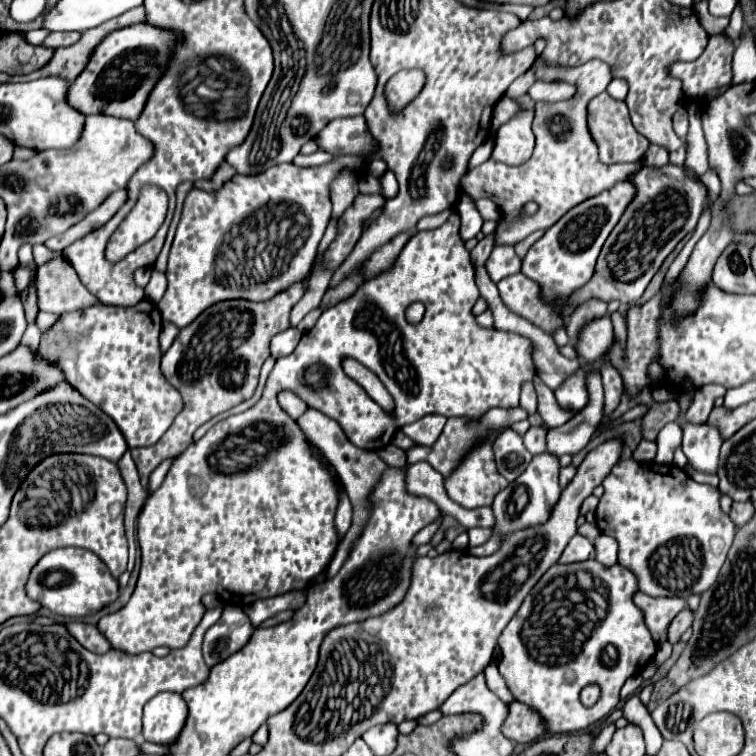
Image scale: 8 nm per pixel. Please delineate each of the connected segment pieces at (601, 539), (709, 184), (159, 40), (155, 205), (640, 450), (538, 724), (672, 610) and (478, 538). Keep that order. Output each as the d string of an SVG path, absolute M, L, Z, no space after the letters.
M600 534L594 540L594 548L596 548L596 560L600 560L604 566L610 566L610 564L618 562L618 544L612 536Z
M708 170L702 178L700 178L704 184L706 184L706 188L708 188L708 202L706 202L706 206L710 208L710 204L718 198L718 194L720 194L720 180L718 180L718 176L716 176L716 172L712 172L712 170Z
M134 24L134 26L126 26L126 28L118 28L116 32L110 32L90 54L88 66L84 68L84 72L70 84L68 92L66 92L66 102L78 110L80 114L88 116L88 114L108 114L108 116L116 116L116 118L128 118L128 120L136 120L148 100L148 92L154 88L156 78L162 76L168 56L172 54L172 48L176 46L178 36L170 30L158 30L150 24Z
M146 184L140 190L140 198L130 214L122 220L116 232L106 244L106 260L110 264L120 262L126 254L134 252L140 244L148 242L166 218L168 196L160 186Z
M642 440L632 452L632 458L638 462L652 462L654 456L656 456L656 442L650 442L650 440Z
M514 702L510 704L510 714L508 720L504 722L504 734L510 740L528 744L546 734L546 724L538 712L534 712L522 702Z
M636 592L634 604L640 606L640 610L644 612L646 626L652 632L656 644L666 642L666 634L672 618L686 608L684 598L652 598L642 592Z
M472 528L468 530L468 536L470 536L470 546L478 546L492 536L492 528Z

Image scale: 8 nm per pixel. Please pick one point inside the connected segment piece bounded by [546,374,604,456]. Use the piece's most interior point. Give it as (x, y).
(569, 438)

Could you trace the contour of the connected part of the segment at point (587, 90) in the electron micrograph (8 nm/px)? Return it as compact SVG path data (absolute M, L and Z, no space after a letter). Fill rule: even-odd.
M537 57L533 69L536 80L550 83L553 82L554 75L557 75L555 78L562 78L566 82L576 84L578 92L568 102L558 102L558 104L536 102L536 116L532 124L532 130L536 136L536 148L528 162L524 162L522 166L492 166L492 159L489 159L461 178L460 184L472 200L490 198L500 208L502 226L496 228L496 246L504 246L504 244L514 246L526 236L530 236L534 230L546 230L554 226L568 210L612 188L616 182L628 180L643 166L642 161L606 166L598 160L598 146L586 122L586 106L594 96L604 92L606 86L612 82L612 70L608 64L600 60L588 60L586 64L574 66L574 68L547 67L542 58ZM552 116L564 116L570 124L570 130L562 136L550 134L548 122ZM528 202L536 202L540 206L534 216L526 216L522 212L524 204Z

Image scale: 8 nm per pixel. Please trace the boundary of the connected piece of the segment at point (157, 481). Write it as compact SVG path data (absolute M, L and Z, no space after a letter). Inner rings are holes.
M164 460L164 464L160 464L152 474L150 474L150 482L148 482L148 494L152 494L154 490L158 490L158 486L162 484L168 468L170 468L170 462L172 460Z

